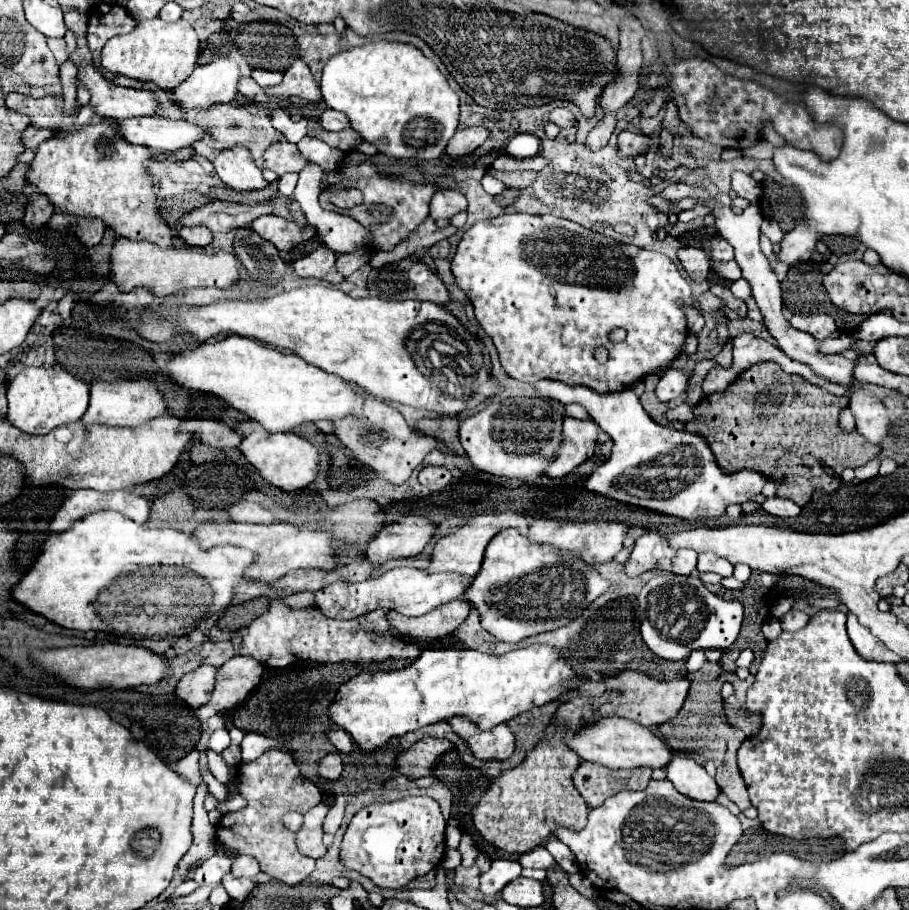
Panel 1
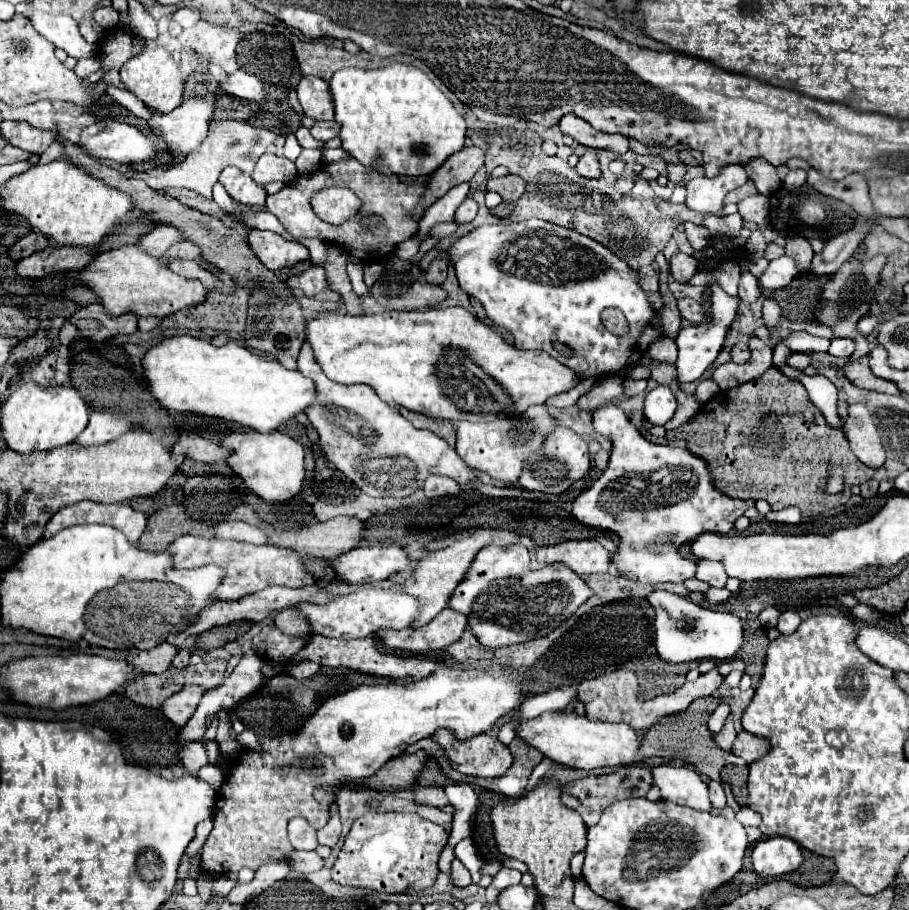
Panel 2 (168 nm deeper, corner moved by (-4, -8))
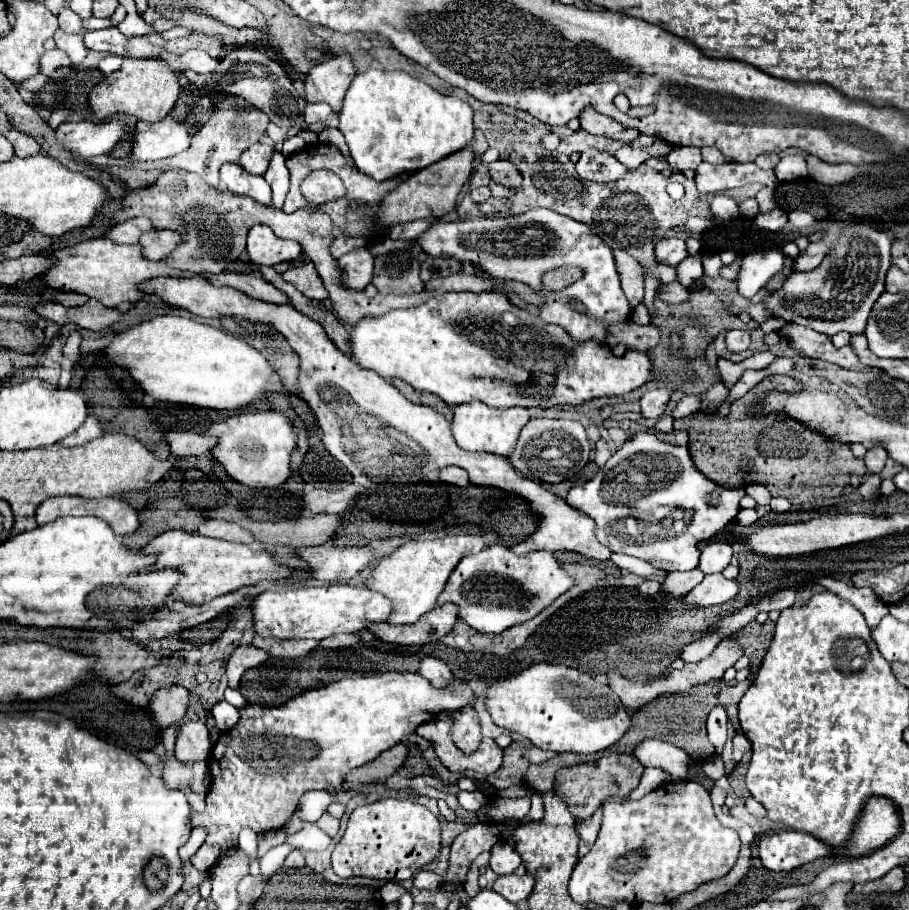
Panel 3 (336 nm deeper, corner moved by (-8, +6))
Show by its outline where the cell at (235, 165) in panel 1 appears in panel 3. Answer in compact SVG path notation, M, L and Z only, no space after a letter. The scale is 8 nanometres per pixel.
M226 163L220 169L220 181L236 195L248 195L262 205L270 205L270 185L262 175L246 173L238 163Z

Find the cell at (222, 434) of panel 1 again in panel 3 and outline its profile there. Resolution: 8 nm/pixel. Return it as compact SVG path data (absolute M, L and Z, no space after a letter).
M170 431L162 437L170 453L174 457L188 457L188 455L202 455L216 445L216 437L204 437L198 433L184 433L184 431Z

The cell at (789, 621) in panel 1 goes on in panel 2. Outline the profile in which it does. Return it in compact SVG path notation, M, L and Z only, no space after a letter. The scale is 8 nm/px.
M793 608L786 609L778 619L778 631L782 631L782 635L790 635L794 633L794 629L798 629L800 623L802 619L798 612Z

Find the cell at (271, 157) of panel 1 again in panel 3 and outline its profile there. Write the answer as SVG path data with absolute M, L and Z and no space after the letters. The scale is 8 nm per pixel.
M256 143L252 147L248 147L238 163L252 175L262 175L266 169L268 169L268 161L270 161L270 155L272 155L274 147L272 145L266 145L266 143Z

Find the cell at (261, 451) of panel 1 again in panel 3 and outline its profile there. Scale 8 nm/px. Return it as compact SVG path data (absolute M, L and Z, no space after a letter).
M254 411L254 413L238 413L232 417L226 417L224 421L214 423L204 435L212 435L218 439L218 445L212 449L214 459L226 469L226 473L248 487L256 487L256 489L268 489L268 487L278 487L282 485L288 475L290 475L290 455L294 451L296 445L296 429L290 423L290 419L286 419L282 413L276 411Z

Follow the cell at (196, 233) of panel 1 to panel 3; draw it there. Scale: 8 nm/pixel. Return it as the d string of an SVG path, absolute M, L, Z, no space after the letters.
M152 229L150 233L142 233L142 239L138 241L142 255L150 261L160 261L166 255L170 255L170 251L182 241L182 237L174 231L156 231Z

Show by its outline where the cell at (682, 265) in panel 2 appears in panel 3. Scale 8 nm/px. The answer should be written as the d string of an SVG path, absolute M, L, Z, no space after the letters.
M672 237L672 239L662 239L658 241L658 245L654 247L654 255L656 255L656 261L658 263L664 263L664 265L670 265L670 267L676 267L688 253L686 253L686 243L678 237Z

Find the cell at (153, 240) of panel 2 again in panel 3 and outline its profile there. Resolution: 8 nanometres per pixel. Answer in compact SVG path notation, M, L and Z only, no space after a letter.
M132 217L132 219L126 219L126 221L116 223L114 227L110 227L106 237L110 241L114 241L114 243L136 243L138 237L144 231L150 231L150 229L152 229L150 219L146 219L146 217Z

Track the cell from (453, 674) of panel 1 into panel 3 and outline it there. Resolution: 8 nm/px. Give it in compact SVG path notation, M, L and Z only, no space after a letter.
M380 673L372 677L342 679L320 689L310 689L280 707L246 705L238 709L240 721L220 737L226 743L222 757L218 755L212 759L210 755L208 759L212 785L206 795L206 811L192 811L190 815L190 825L204 827L208 833L202 847L190 857L190 863L198 871L206 873L222 853L238 847L240 829L250 827L256 833L264 833L284 827L304 793L312 789L340 789L344 775L350 769L362 767L382 751L398 745L402 737L414 733L414 729L432 715L442 711L458 711L474 701L474 691L460 679L454 679L452 689L434 689L420 673Z

